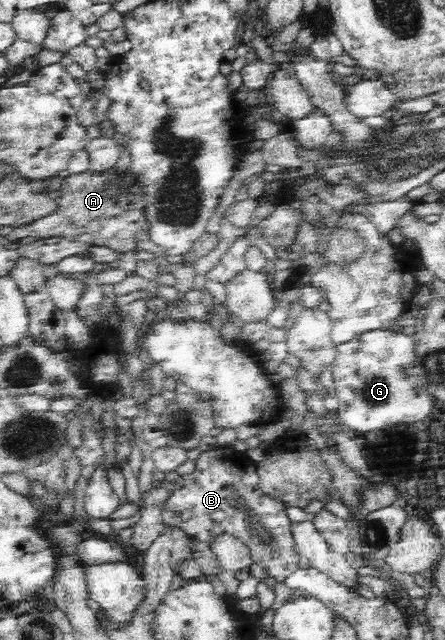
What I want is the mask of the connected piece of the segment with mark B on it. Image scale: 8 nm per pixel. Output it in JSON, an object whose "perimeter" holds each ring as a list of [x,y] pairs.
{"perimeter":[[[232,445],[202,452],[195,460],[194,471],[172,482],[162,519],[164,524],[181,527],[200,542],[210,543],[221,533],[236,536],[250,549],[255,564],[262,566],[276,582],[284,583],[288,575],[300,571],[299,553],[290,529],[292,521],[284,502],[258,490],[256,465],[247,452],[238,452]]]}

